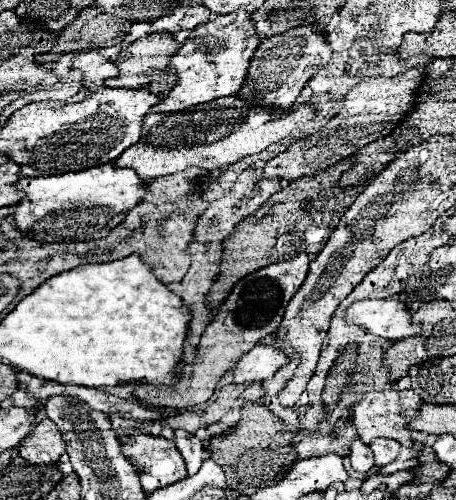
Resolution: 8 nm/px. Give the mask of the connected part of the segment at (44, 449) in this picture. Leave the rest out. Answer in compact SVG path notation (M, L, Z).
M44 418L40 424L36 424L34 434L28 436L20 448L20 456L28 464L56 464L60 456L64 454L66 444L60 436L60 430L52 420Z

